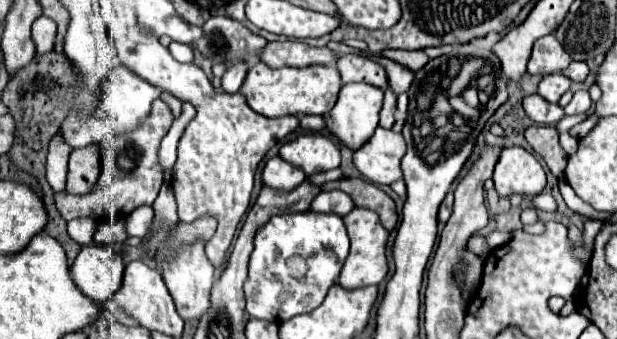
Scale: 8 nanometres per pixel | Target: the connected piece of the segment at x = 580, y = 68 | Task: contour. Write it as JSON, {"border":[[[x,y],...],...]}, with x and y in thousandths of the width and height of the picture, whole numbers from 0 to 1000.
{"border":[[[929,180],[919,204],[912,204],[909,209],[916,227],[922,227],[925,239],[932,239],[932,245],[942,245],[942,239],[948,239],[948,227],[955,221],[955,198],[948,192],[948,186],[938,186],[938,180]]]}

